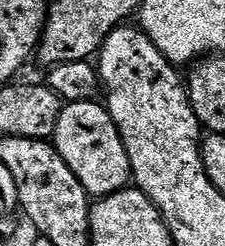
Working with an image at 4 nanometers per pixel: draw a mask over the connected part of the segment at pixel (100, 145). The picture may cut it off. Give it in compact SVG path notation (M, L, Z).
M93 99L63 103L52 143L60 158L68 162L68 170L72 170L72 174L76 174L76 178L80 180L80 186L84 186L87 196L101 198L127 187L132 177L128 150L124 150L124 142L120 138L120 130L116 130L116 122L105 103L94 103Z

